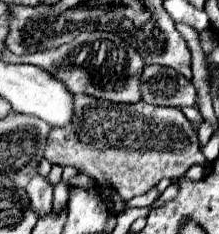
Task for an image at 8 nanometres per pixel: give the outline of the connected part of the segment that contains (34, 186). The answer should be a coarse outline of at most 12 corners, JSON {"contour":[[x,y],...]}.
{"contour":[[40,173],[26,185],[38,215],[52,209],[52,185]]}

